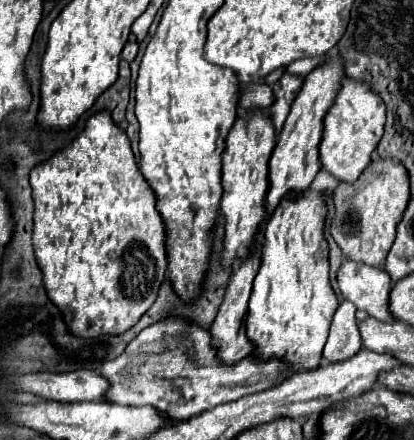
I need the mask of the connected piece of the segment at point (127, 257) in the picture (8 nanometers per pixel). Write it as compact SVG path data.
M99 112L87 120L87 126L83 134L79 134L65 150L55 154L51 160L35 166L31 170L31 188L33 188L33 250L35 250L35 260L37 266L43 272L43 286L47 290L47 296L57 308L63 312L67 320L69 332L75 336L85 336L85 338L97 338L97 336L119 336L133 328L139 318L153 306L159 286L165 280L165 270L167 270L167 254L165 254L165 228L161 222L159 212L155 210L155 194L149 190L149 184L141 178L141 172L137 168L135 156L131 152L129 138L123 130L119 130L117 124L113 124L109 112Z

